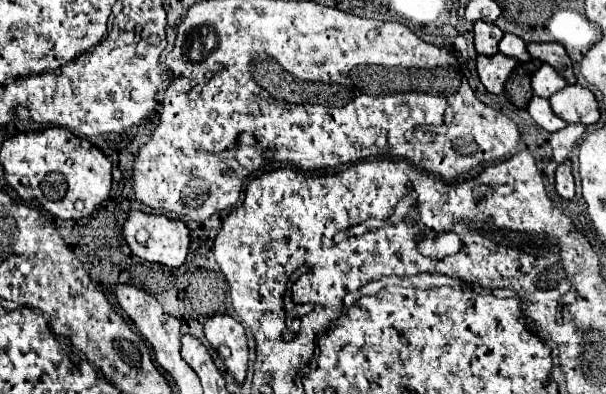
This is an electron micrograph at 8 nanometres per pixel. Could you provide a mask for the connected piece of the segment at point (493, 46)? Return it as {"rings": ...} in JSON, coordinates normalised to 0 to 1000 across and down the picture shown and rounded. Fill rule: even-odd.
{"rings":[[[787,53],[784,58],[784,124],[790,140],[814,140],[820,135],[820,114],[830,94],[830,79],[817,58],[800,58]]]}

